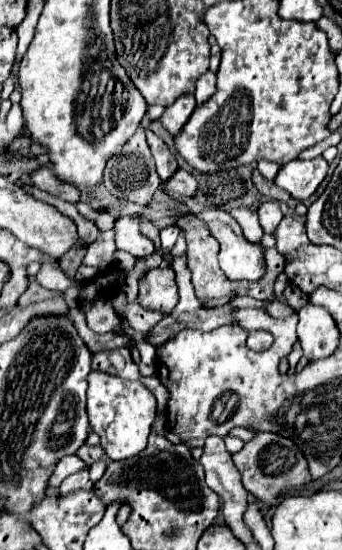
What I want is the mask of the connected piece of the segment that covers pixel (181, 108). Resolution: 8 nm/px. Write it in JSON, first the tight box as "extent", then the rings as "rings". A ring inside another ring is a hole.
{"extent":[160,94,196,136],"rings":[[[182,94],[172,106],[166,108],[160,122],[174,136],[178,134],[178,130],[182,130],[182,126],[186,124],[186,118],[190,118],[190,114],[194,112],[194,106],[196,106],[194,94]]]}

